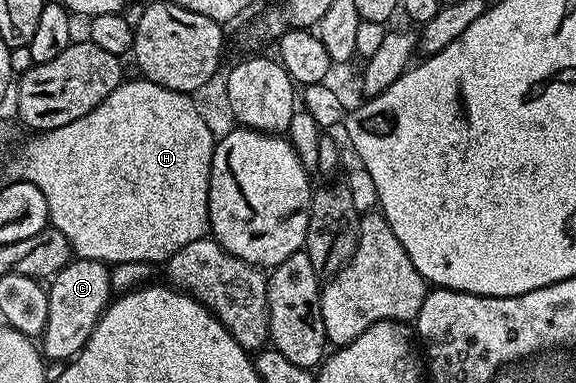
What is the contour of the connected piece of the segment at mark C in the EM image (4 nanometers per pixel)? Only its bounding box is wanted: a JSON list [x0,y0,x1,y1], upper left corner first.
[40,259,112,362]

